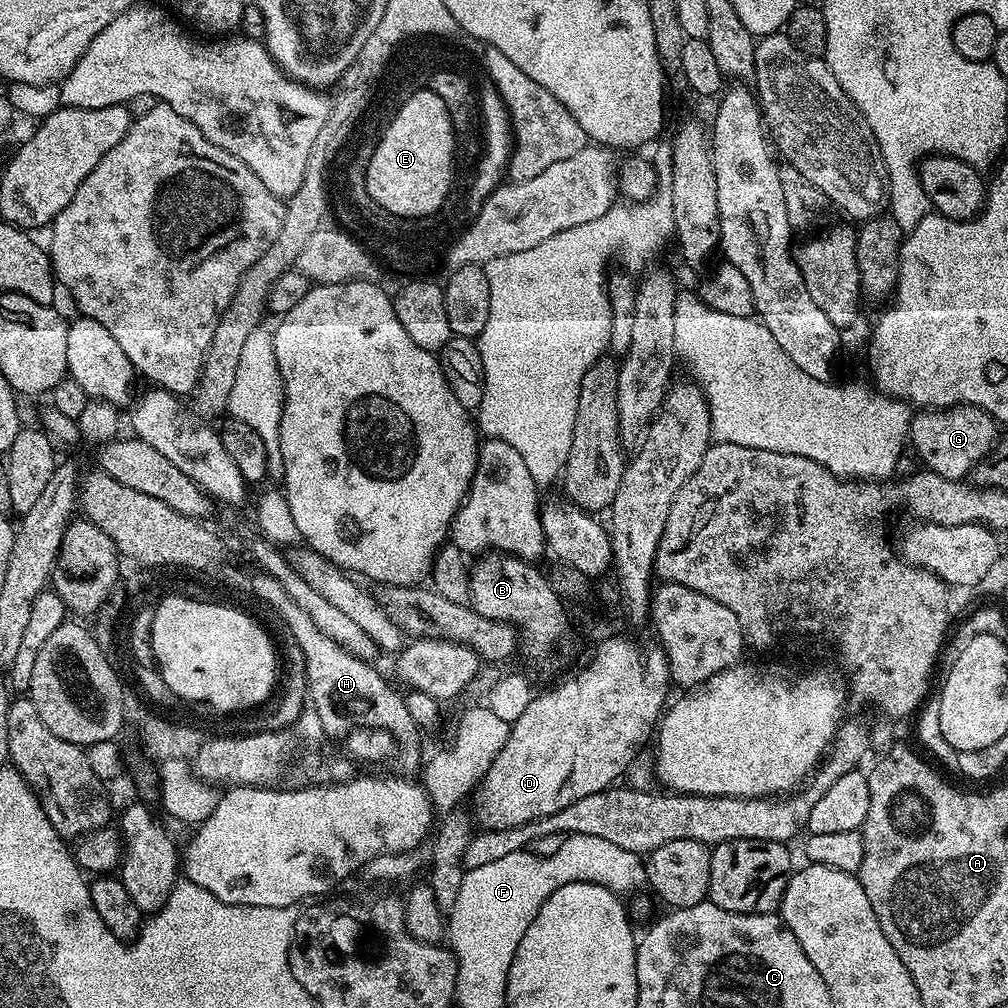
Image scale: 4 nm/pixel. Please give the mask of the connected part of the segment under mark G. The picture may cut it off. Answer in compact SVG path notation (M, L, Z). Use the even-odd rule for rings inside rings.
M957 404L954 408L934 408L920 410L913 415L912 431L910 433L910 448L920 455L920 460L925 469L934 474L942 474L942 478L963 481L971 477L973 468L979 460L986 460L992 455L998 439L998 422L989 412L983 412L972 404Z

